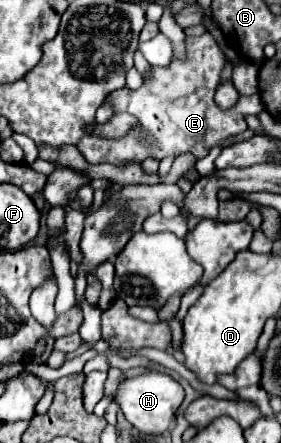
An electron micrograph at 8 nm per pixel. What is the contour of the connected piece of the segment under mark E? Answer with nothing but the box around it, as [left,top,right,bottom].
[77,32,263,166]

